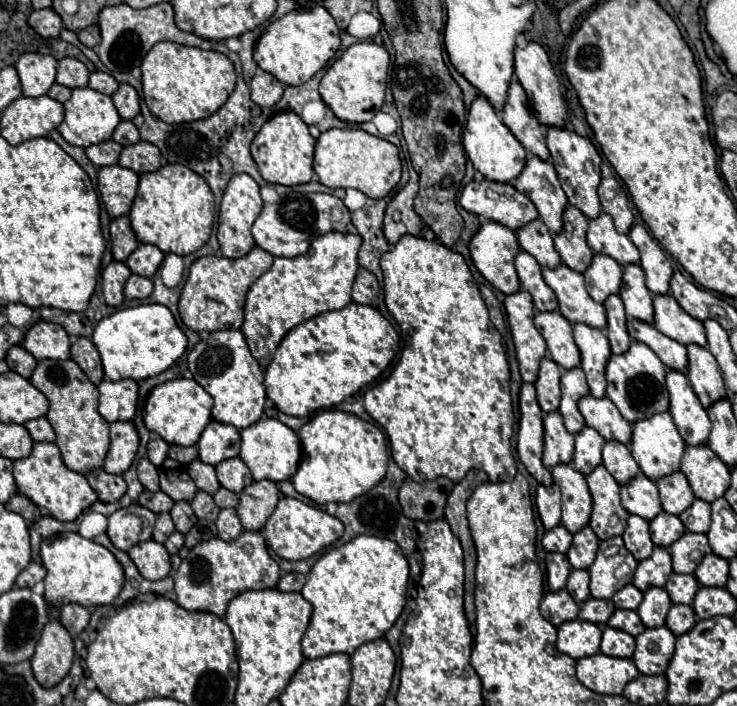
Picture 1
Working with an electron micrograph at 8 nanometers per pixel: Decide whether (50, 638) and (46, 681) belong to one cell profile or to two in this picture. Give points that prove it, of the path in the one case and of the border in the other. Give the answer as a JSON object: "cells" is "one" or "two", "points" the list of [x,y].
{"cells":"one","points":[[54,661]]}

